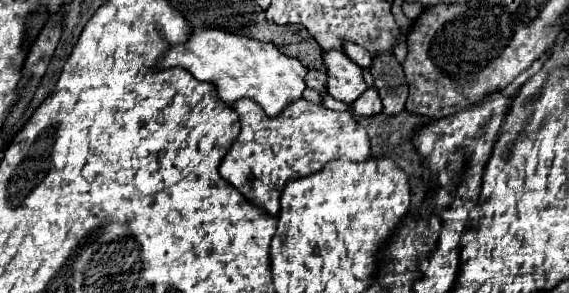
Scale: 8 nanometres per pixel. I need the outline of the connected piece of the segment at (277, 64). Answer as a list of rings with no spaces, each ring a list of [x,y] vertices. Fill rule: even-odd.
[[[193,27],[191,39],[173,47],[161,59],[159,67],[183,67],[193,73],[195,79],[211,81],[227,105],[233,105],[239,99],[253,99],[263,107],[267,117],[277,117],[289,103],[303,97],[305,77],[309,71],[301,61],[283,55],[273,43],[261,43],[211,27]]]

